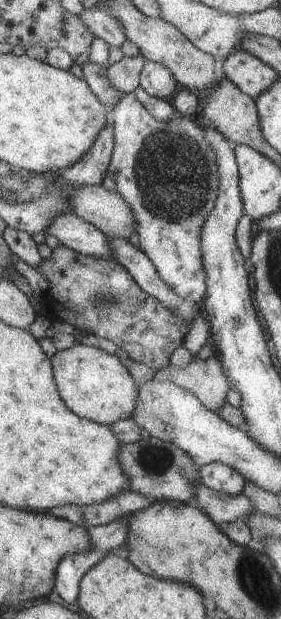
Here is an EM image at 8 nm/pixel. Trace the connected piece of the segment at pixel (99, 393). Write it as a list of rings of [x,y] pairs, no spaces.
[[[75,343],[70,349],[55,352],[51,365],[55,366],[55,384],[59,384],[59,396],[76,416],[111,426],[119,420],[129,419],[134,413],[138,389],[117,356]]]

